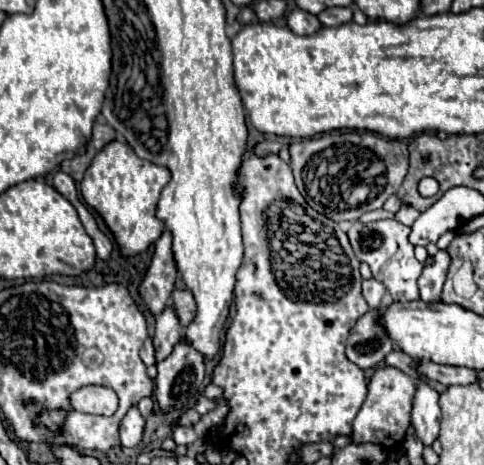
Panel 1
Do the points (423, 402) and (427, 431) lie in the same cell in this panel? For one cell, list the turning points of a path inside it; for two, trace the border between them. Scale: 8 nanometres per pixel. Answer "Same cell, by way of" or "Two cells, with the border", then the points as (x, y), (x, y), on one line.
Same cell, by way of (430, 429)

